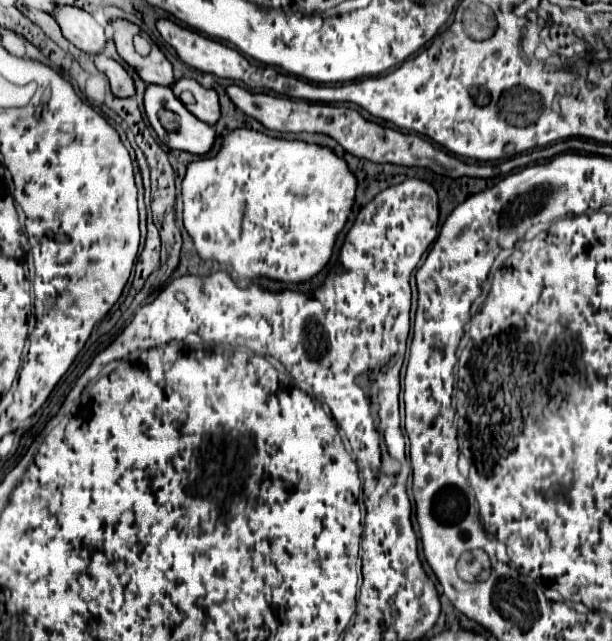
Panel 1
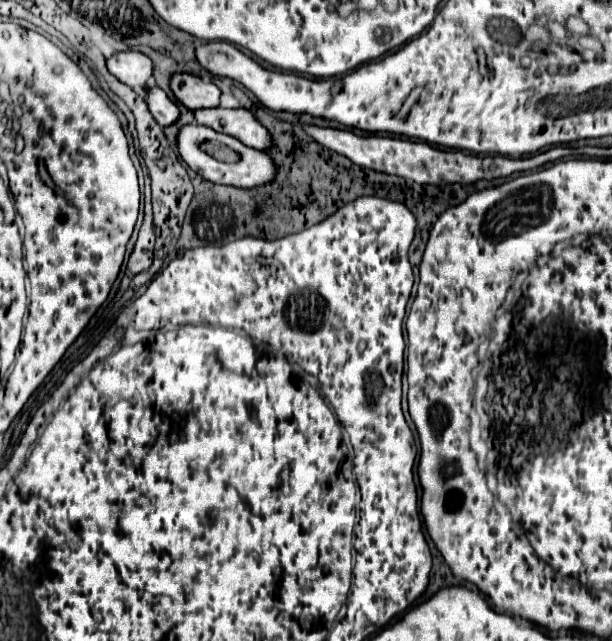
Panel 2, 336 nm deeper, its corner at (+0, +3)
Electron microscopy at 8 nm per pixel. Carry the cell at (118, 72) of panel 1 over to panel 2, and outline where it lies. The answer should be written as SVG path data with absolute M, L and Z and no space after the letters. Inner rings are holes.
M152 86L152 88L146 88L144 94L142 94L150 114L154 116L154 120L160 124L160 126L170 126L172 122L178 120L178 108L176 104L166 96L164 90Z

